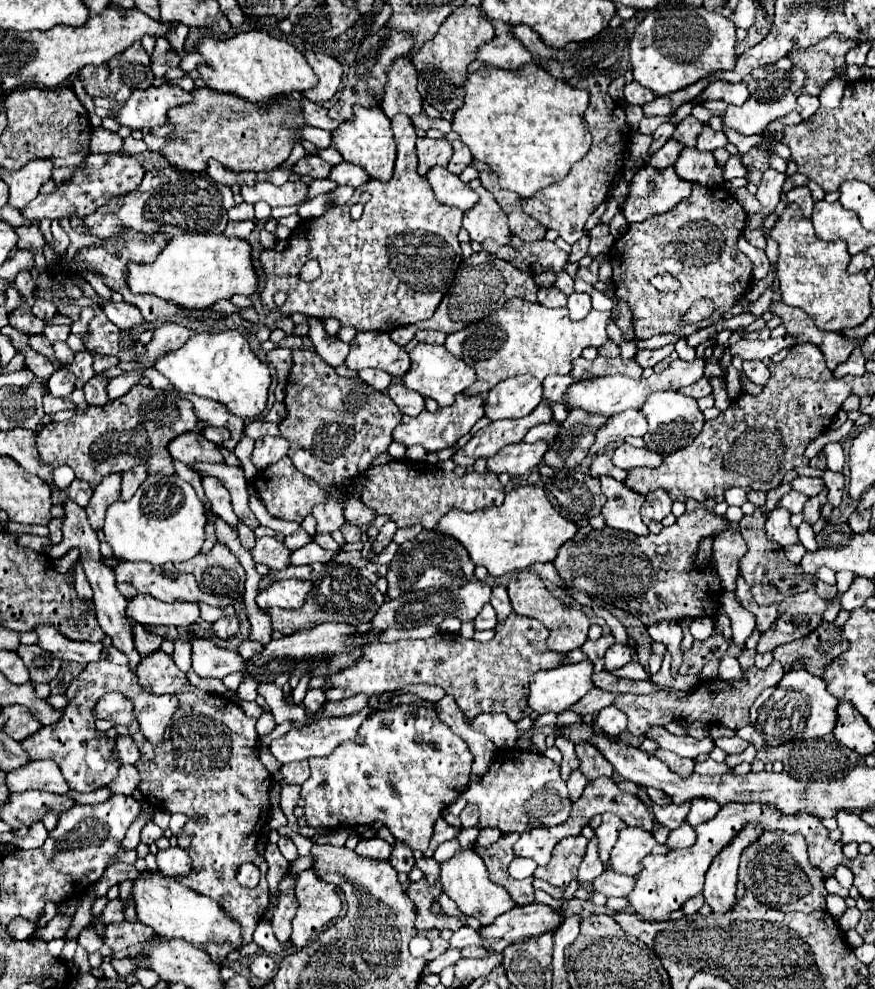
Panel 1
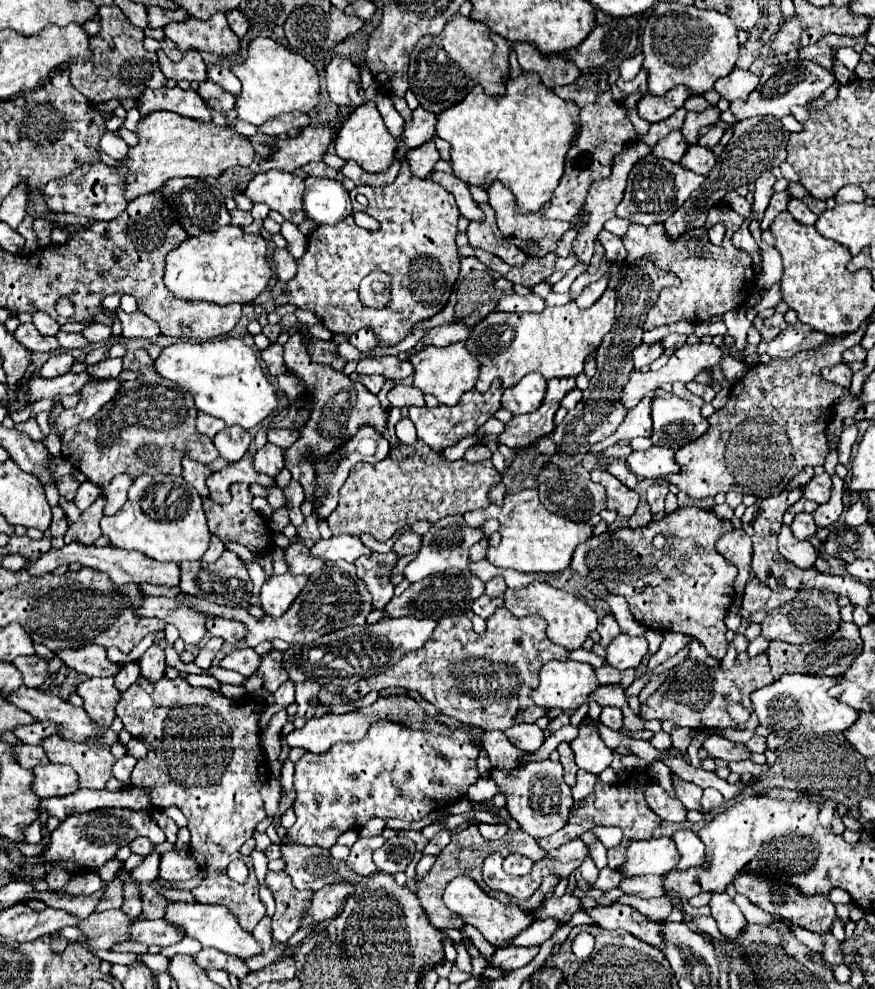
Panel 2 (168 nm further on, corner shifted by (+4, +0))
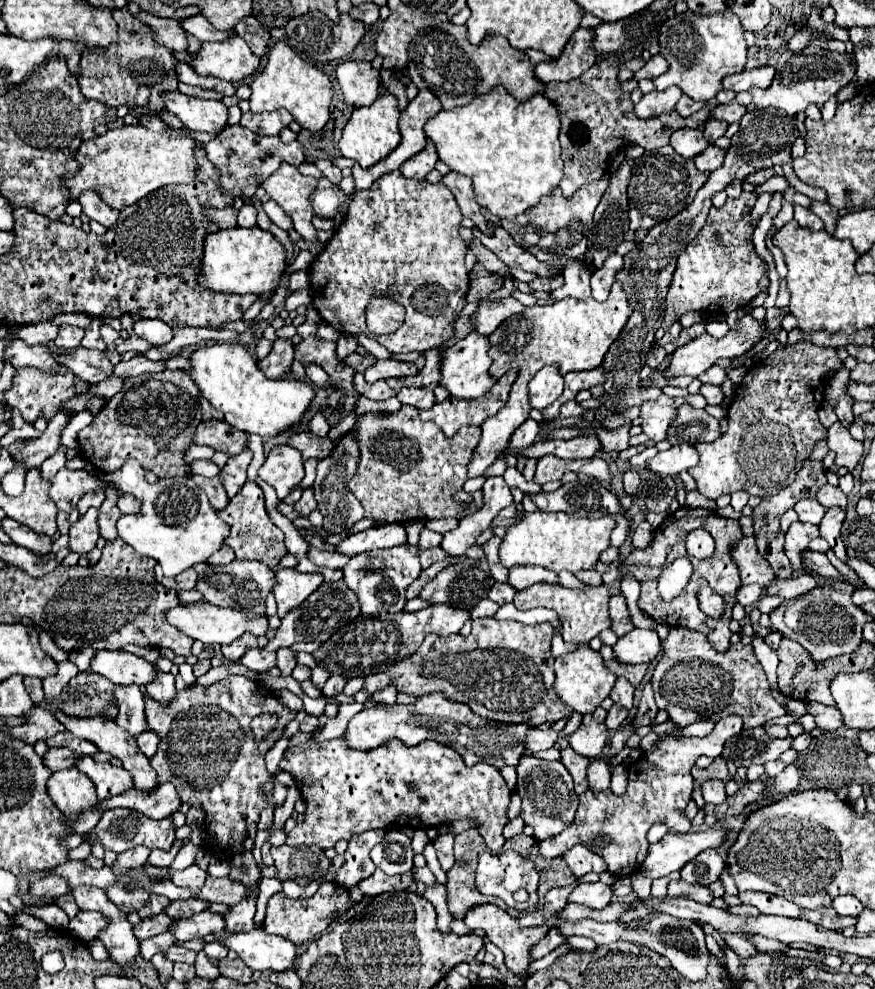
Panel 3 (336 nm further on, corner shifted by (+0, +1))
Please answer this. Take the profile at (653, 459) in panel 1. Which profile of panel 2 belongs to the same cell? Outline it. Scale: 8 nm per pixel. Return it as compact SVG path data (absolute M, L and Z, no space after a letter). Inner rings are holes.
M652 447L648 451L632 451L626 459L628 469L640 479L658 479L668 477L670 473L682 471L674 459L674 449Z

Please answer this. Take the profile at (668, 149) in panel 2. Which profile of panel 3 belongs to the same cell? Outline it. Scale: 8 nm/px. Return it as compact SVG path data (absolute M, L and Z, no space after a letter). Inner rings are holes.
M682 128L672 132L670 136L670 146L682 156L682 158L694 158L700 152L704 152L710 144L704 140L700 130L690 130L690 128Z

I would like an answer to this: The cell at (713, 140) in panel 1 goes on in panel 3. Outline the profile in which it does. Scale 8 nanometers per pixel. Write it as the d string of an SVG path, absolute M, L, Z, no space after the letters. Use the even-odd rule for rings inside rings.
M708 120L708 122L704 124L704 136L706 136L706 140L708 140L710 144L714 144L720 136L724 136L726 128L728 128L728 124L722 122L722 120Z

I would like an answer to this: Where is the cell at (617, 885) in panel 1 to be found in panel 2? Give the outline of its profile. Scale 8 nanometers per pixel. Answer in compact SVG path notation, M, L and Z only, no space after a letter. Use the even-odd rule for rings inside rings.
M650 875L650 877L632 877L632 879L622 879L620 889L624 889L628 895L636 895L642 899L652 899L652 897L664 897L666 887L664 887L664 877Z

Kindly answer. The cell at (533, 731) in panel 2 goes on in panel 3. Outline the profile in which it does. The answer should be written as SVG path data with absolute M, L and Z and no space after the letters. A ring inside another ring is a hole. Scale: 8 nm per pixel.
M530 728L530 732L526 734L526 750L528 752L540 752L540 750L548 750L554 746L558 738L558 732L552 728L548 730L540 730L540 728Z

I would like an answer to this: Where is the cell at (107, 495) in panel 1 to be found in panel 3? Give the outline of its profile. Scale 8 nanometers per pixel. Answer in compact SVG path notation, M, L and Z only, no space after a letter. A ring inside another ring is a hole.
M90 508L78 522L70 526L70 550L84 554L96 548L100 538L98 532L98 508Z

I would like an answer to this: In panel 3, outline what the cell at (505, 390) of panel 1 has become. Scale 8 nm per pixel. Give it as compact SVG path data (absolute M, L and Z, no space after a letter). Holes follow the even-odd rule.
M546 366L534 374L534 378L528 384L528 402L530 408L544 410L548 404L552 404L564 388L564 378L558 374L558 366Z

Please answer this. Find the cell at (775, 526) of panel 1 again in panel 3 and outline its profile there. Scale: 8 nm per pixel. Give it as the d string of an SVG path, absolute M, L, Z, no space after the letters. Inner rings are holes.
M804 550L802 552L802 564L808 566L812 572L820 574L820 576L832 576L836 580L844 580L842 574L830 564L830 560L826 558L826 554L820 552L812 552L812 550Z

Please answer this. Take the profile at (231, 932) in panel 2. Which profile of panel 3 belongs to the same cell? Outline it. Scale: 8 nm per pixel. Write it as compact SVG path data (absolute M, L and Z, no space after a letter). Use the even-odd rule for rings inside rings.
M262 928L252 930L252 934L236 932L226 938L220 938L218 942L234 950L246 962L246 966L254 970L280 972L294 968L296 946L282 936L266 934Z

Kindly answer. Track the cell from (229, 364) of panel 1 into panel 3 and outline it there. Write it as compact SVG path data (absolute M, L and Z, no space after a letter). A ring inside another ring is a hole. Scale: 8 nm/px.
M214 344L190 354L190 370L186 370L202 396L224 414L224 420L244 432L272 438L298 422L314 398L314 388L304 380L270 380L260 372L258 360L242 344Z

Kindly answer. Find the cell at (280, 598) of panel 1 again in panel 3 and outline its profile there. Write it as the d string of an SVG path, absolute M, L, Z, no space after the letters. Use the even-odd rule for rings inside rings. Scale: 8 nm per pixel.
M294 568L276 570L276 586L272 594L278 604L278 616L284 618L292 608L300 606L322 582L322 574L302 574Z

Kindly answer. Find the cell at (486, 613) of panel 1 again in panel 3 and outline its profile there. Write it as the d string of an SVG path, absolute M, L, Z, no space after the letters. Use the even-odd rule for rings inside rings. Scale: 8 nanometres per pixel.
M496 582L496 584L490 588L488 598L490 598L492 602L496 602L496 604L506 604L506 602L512 602L514 594L516 594L516 590L514 590L510 584L506 584L506 582Z

